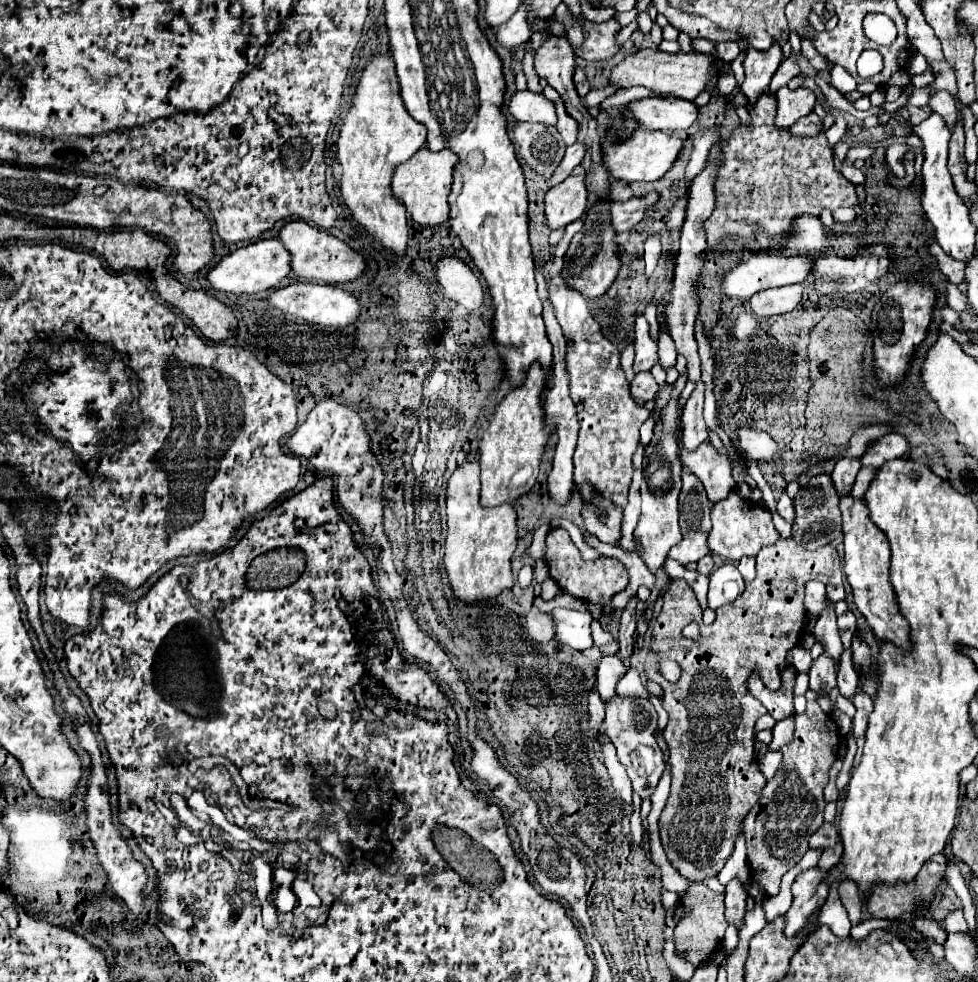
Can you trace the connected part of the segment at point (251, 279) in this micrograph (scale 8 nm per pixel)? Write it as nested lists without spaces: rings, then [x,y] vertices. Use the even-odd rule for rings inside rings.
[[[259,240],[249,246],[243,246],[235,250],[233,254],[225,256],[207,276],[207,280],[223,292],[233,292],[233,294],[257,294],[275,288],[285,276],[291,272],[291,254],[287,248],[277,240]]]

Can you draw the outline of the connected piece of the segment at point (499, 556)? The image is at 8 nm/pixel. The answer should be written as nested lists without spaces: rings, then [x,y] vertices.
[[[479,456],[465,458],[447,482],[447,542],[445,566],[457,598],[475,602],[495,598],[515,584],[511,572],[511,556],[517,548],[517,512],[513,504],[483,508],[479,504]]]

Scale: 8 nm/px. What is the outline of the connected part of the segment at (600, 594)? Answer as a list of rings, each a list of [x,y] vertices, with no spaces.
[[[555,528],[547,534],[547,552],[545,552],[545,562],[549,564],[549,570],[551,570],[551,578],[563,588],[567,590],[569,594],[573,594],[575,598],[579,600],[587,600],[587,602],[593,602],[593,604],[601,604],[605,608],[605,616],[601,620],[601,626],[603,630],[609,632],[611,628],[611,622],[613,622],[613,610],[611,610],[611,596],[615,592],[621,592],[627,582],[629,582],[629,576],[627,576],[627,570],[625,566],[617,560],[617,558],[597,558],[597,560],[583,560],[581,554],[579,554],[579,548],[573,544],[571,536],[567,530],[563,528]]]

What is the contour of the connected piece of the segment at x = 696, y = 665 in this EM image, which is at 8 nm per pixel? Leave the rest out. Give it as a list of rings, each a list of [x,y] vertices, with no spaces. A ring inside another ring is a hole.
[[[779,538],[773,546],[765,546],[757,554],[757,578],[745,586],[745,592],[735,602],[715,610],[717,620],[711,626],[703,624],[701,606],[685,580],[673,580],[663,596],[661,614],[653,622],[653,640],[645,658],[645,676],[665,690],[663,708],[669,714],[669,724],[663,736],[671,756],[671,796],[659,816],[659,834],[669,862],[683,878],[705,880],[719,874],[733,852],[743,818],[755,806],[767,782],[765,778],[755,778],[755,766],[759,764],[755,761],[755,754],[751,754],[751,738],[743,738],[743,742],[739,742],[739,730],[735,730],[735,722],[739,722],[739,702],[747,698],[747,682],[753,672],[759,672],[759,678],[770,690],[780,688],[779,668],[787,664],[785,656],[795,644],[799,644],[799,634],[803,630],[803,620],[807,614],[803,606],[803,588],[809,580],[819,580],[823,584],[843,582],[837,550],[833,546],[823,546],[811,552],[795,544],[793,538]],[[691,622],[699,624],[699,640],[691,640],[681,634],[681,630]],[[657,654],[681,664],[683,674],[679,682],[671,684],[657,672]],[[715,718],[719,718],[719,722],[731,722],[731,726],[715,726]],[[709,842],[717,846],[701,852],[701,844]]]

